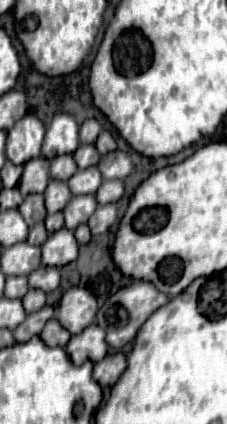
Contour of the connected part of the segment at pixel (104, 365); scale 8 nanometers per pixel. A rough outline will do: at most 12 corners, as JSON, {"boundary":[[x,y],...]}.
{"boundary":[[124,353],[94,363],[92,377],[100,385],[114,385],[126,371]]}

